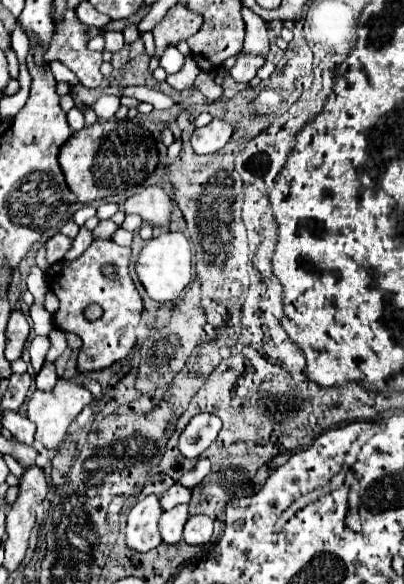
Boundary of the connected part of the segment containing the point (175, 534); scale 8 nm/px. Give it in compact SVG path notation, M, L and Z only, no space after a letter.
M177 505L169 511L165 511L159 519L159 529L161 529L161 537L165 543L175 545L183 539L183 527L189 519L189 507L187 505Z

